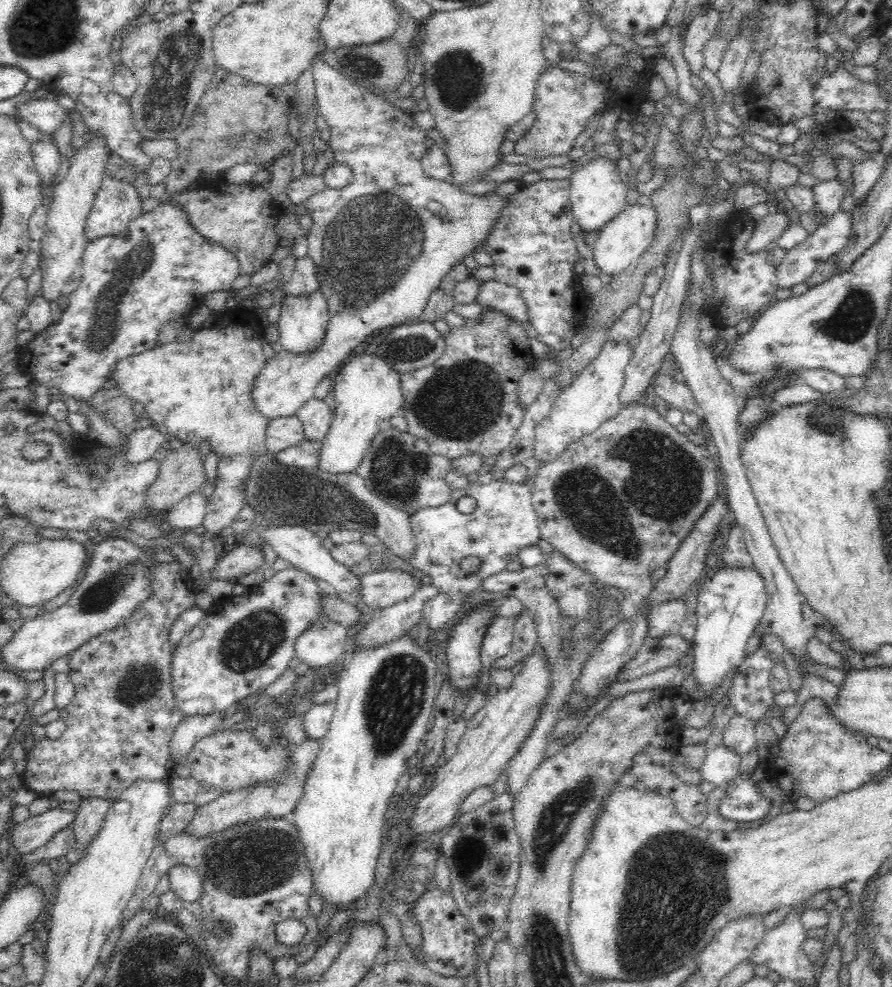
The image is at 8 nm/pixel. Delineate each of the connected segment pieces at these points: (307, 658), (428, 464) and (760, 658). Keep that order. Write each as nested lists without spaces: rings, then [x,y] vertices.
[[[327,615],[316,618],[315,622],[306,626],[306,630],[294,641],[295,658],[309,664],[312,669],[332,665],[336,658],[346,648],[347,628],[342,624],[331,620]]]
[[[387,423],[374,435],[356,473],[365,480],[368,490],[411,515],[424,507],[440,506],[450,498],[445,479],[448,470],[449,459],[434,454],[427,440]]]
[[[761,646],[743,656],[726,694],[738,714],[754,721],[764,718],[766,709],[775,706],[770,689],[772,664],[772,655]]]

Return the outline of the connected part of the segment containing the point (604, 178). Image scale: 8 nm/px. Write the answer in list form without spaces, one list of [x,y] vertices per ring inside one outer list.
[[[601,156],[592,158],[585,166],[574,169],[570,183],[570,202],[573,218],[582,227],[581,232],[602,229],[614,216],[621,214],[627,206],[627,186],[621,179],[621,172],[616,167],[617,161]]]

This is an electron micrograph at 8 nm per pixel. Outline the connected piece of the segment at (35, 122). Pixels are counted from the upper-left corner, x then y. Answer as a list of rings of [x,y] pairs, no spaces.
[[[32,99],[30,102],[21,105],[19,112],[14,116],[24,118],[40,133],[50,135],[56,133],[64,124],[67,119],[67,112],[62,106],[58,106],[55,101]]]

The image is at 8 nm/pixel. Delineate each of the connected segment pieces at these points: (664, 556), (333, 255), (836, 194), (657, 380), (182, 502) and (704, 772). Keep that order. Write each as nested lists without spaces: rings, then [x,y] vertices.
[[[643,401],[640,403],[624,403],[618,414],[611,416],[604,421],[594,432],[587,434],[584,438],[580,438],[578,442],[571,444],[560,454],[560,458],[546,462],[540,465],[534,482],[529,486],[532,493],[532,502],[539,518],[539,531],[543,541],[550,544],[553,549],[564,554],[575,566],[587,571],[595,579],[597,579],[604,587],[610,587],[619,596],[620,607],[622,608],[625,618],[631,618],[635,615],[646,615],[646,623],[648,623],[648,638],[662,638],[672,635],[678,635],[679,630],[686,618],[687,607],[682,599],[668,601],[666,603],[650,603],[651,593],[655,588],[652,574],[661,566],[667,566],[674,557],[676,551],[679,550],[684,538],[694,530],[696,522],[702,518],[702,514],[712,506],[712,502],[716,500],[721,490],[721,471],[719,470],[718,459],[711,451],[710,447],[694,443],[686,433],[682,433],[660,412],[656,411],[652,403]]]
[[[316,55],[313,58],[312,66],[309,68],[312,72],[313,80],[315,81],[315,96],[317,97],[317,106],[319,107],[319,114],[325,119],[328,124],[329,131],[332,134],[329,140],[329,147],[333,151],[333,156],[327,160],[325,168],[330,168],[332,164],[345,164],[352,169],[353,177],[350,184],[344,188],[333,189],[326,185],[324,173],[314,176],[311,174],[303,174],[303,178],[297,181],[290,181],[286,188],[287,202],[294,202],[297,209],[301,212],[312,214],[313,227],[307,234],[307,257],[313,260],[316,267],[316,278],[319,282],[319,291],[324,295],[327,307],[329,310],[329,324],[327,326],[326,334],[324,336],[324,344],[320,346],[319,350],[312,355],[294,355],[286,351],[275,354],[273,358],[267,360],[267,363],[260,369],[260,372],[254,379],[252,390],[250,391],[251,401],[253,406],[262,416],[267,419],[275,419],[278,417],[287,417],[295,415],[298,409],[307,401],[314,397],[314,390],[321,378],[334,371],[337,367],[344,364],[352,357],[359,349],[361,342],[369,334],[374,334],[376,331],[386,326],[395,327],[398,323],[411,322],[413,318],[418,320],[419,314],[424,310],[428,295],[439,288],[440,279],[447,274],[454,261],[462,261],[466,256],[471,256],[471,252],[478,246],[483,246],[485,234],[494,226],[496,216],[500,216],[503,208],[508,206],[507,198],[500,198],[499,196],[479,196],[468,193],[463,193],[460,189],[451,185],[449,181],[443,181],[428,176],[420,165],[420,161],[426,147],[424,146],[425,132],[413,120],[413,116],[408,112],[402,103],[391,104],[381,96],[370,94],[367,89],[361,88],[356,84],[346,80],[340,72],[328,66],[328,64]]]
[[[830,179],[816,183],[812,190],[814,197],[812,218],[816,227],[820,227],[832,217],[832,214],[839,212],[845,189],[836,179]]]
[[[657,373],[651,382],[651,392],[664,400],[669,408],[676,408],[683,414],[695,412],[701,414],[698,401],[684,382],[674,381],[669,375]]]
[[[196,489],[182,497],[164,514],[168,529],[201,530],[207,511],[207,504],[208,497],[200,489]]]
[[[715,744],[705,747],[705,755],[702,764],[698,768],[702,780],[712,782],[717,786],[732,784],[737,775],[742,755],[734,752],[726,744]]]

